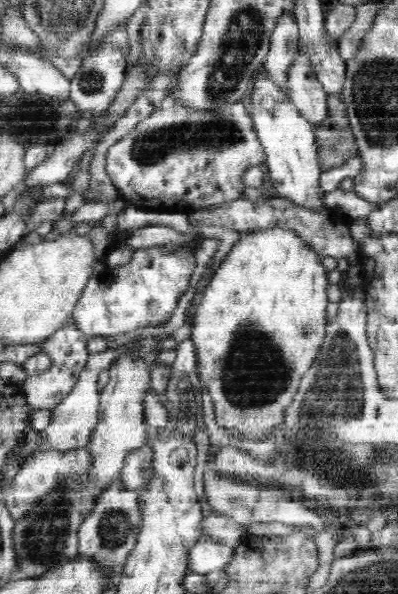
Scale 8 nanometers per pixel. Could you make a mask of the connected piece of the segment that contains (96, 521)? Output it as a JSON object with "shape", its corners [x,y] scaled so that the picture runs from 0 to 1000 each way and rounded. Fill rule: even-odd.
{"shape":[[[299,801],[246,835],[231,864],[206,879],[193,906],[198,934],[206,934],[209,943],[221,943],[249,960],[259,960],[269,973],[291,973],[307,963],[329,923],[339,919],[352,874],[344,828],[317,823]]]}

